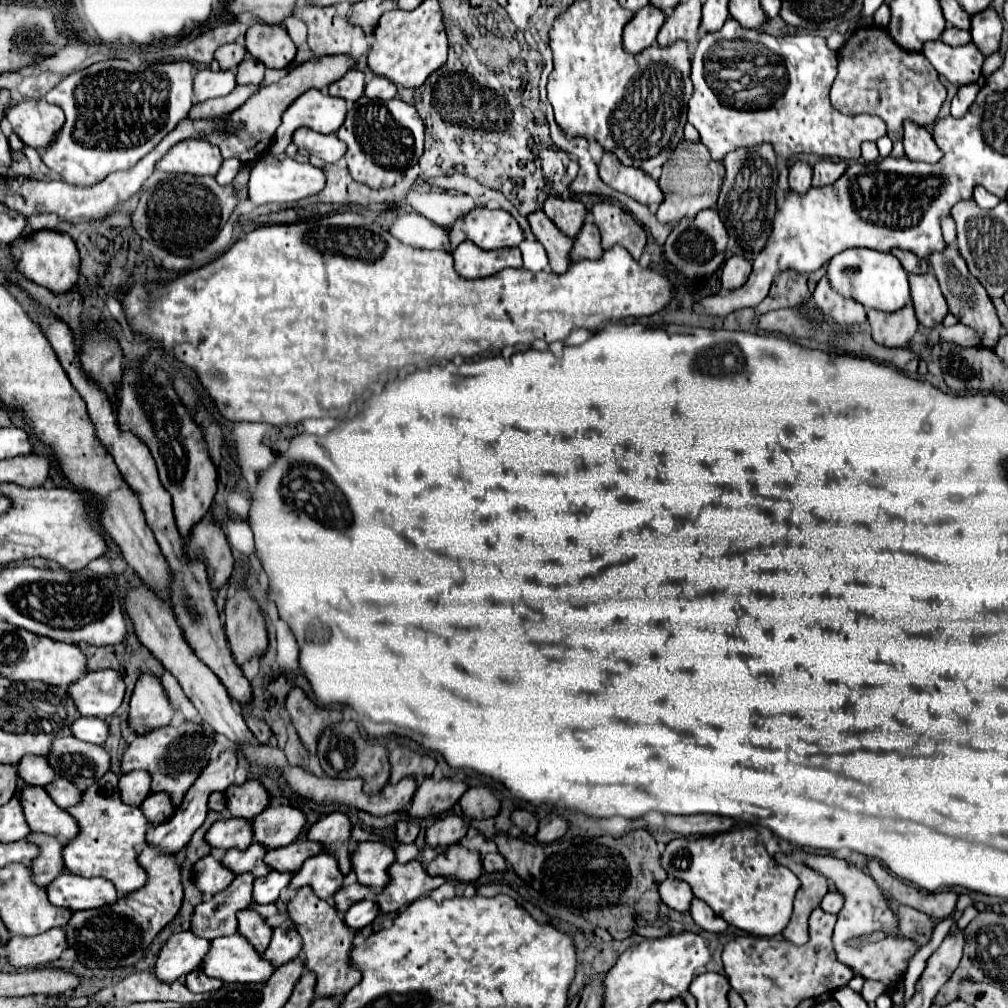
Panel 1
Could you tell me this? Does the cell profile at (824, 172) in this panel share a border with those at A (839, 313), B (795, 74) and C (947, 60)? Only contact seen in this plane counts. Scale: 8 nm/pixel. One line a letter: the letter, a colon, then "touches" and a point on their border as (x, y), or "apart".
A: apart
B: touches (835, 158)
C: apart

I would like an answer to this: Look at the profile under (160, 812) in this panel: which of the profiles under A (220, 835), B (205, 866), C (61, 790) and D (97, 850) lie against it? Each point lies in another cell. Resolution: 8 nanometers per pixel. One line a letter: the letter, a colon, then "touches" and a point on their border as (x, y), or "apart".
A: apart
B: apart
C: apart
D: touches (144, 814)

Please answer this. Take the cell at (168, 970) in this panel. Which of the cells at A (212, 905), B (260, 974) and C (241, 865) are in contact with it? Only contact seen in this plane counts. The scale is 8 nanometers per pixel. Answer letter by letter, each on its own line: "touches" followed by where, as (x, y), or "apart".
A: touches (199, 935)
B: touches (207, 953)
C: apart

